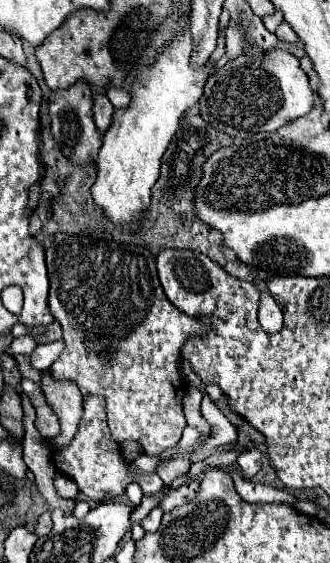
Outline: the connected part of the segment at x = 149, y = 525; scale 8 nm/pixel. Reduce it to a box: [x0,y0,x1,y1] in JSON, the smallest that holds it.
[143,507,163,531]

